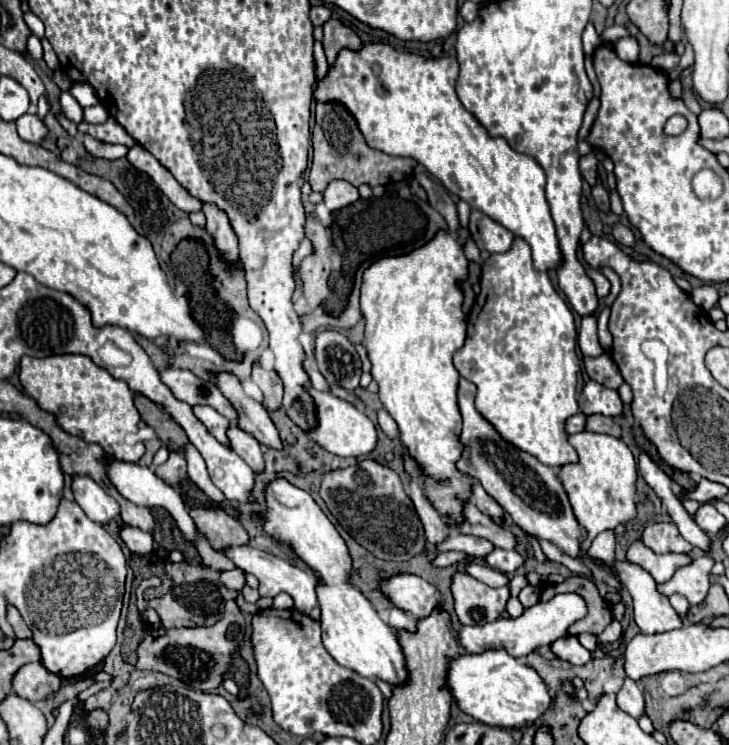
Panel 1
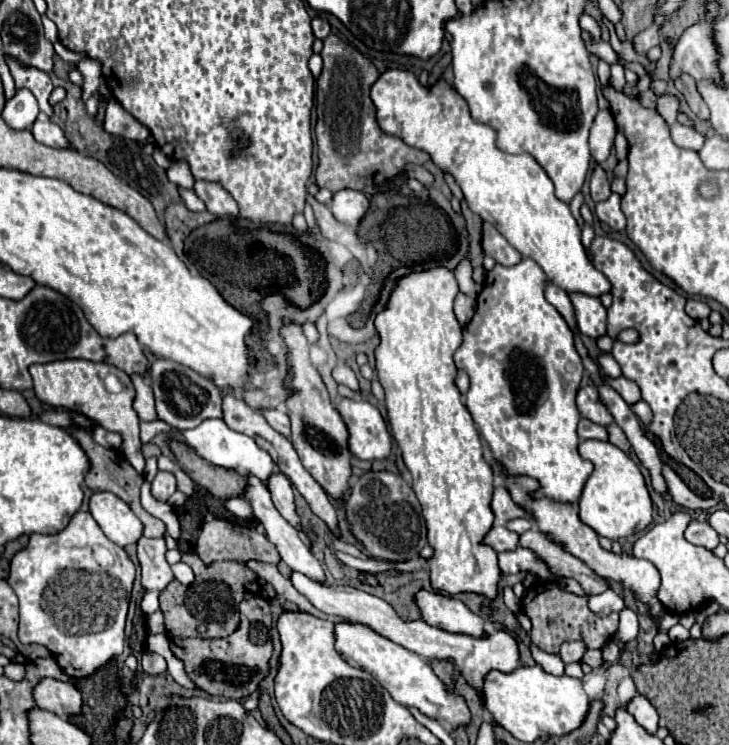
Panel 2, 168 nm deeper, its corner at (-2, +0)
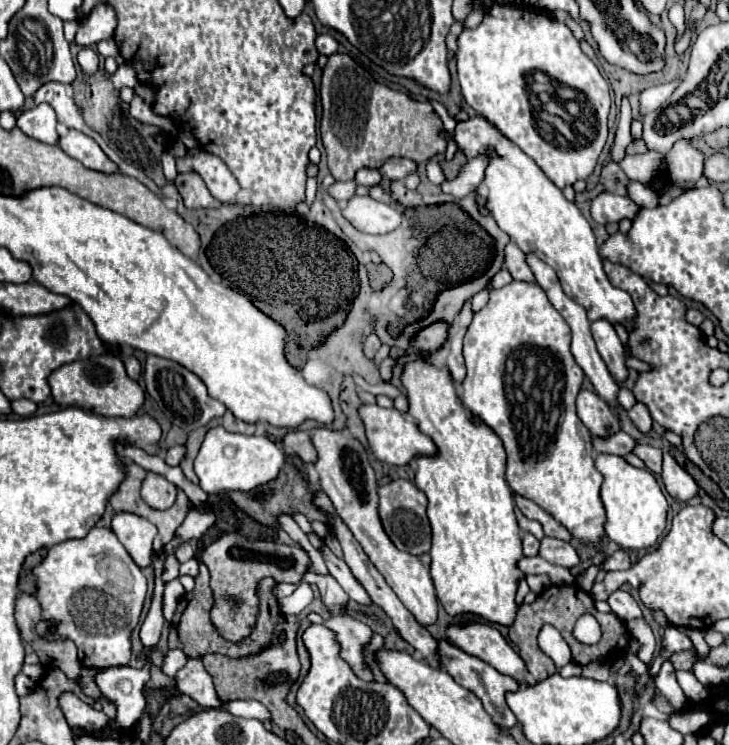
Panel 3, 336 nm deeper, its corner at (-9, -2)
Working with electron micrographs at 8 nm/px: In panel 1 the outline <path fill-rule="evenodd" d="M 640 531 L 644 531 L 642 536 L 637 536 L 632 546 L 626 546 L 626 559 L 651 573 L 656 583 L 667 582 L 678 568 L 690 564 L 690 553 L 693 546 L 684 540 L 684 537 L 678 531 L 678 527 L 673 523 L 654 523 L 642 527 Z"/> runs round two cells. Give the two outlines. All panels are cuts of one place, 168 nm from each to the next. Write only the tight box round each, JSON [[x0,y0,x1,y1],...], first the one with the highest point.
[[637,523,693,554],[626,539,691,583]]

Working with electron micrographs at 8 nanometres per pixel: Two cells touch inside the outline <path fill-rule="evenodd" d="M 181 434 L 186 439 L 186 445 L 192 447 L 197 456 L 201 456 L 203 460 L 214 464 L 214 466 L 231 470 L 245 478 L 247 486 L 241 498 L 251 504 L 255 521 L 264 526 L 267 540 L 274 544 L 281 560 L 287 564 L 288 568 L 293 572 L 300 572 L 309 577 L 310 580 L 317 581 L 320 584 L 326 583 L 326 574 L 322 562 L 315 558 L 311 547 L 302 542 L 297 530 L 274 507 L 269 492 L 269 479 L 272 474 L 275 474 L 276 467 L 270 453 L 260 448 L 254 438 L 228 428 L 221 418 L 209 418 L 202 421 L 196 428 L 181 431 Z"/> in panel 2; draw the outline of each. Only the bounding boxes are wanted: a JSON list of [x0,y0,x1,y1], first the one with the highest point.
[[181,418,276,489],[241,477,326,584]]

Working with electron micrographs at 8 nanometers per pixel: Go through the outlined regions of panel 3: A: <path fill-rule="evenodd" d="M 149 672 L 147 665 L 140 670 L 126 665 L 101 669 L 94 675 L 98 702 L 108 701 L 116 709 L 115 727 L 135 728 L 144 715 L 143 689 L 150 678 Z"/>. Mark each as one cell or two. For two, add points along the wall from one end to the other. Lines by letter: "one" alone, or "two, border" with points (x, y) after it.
A: one

